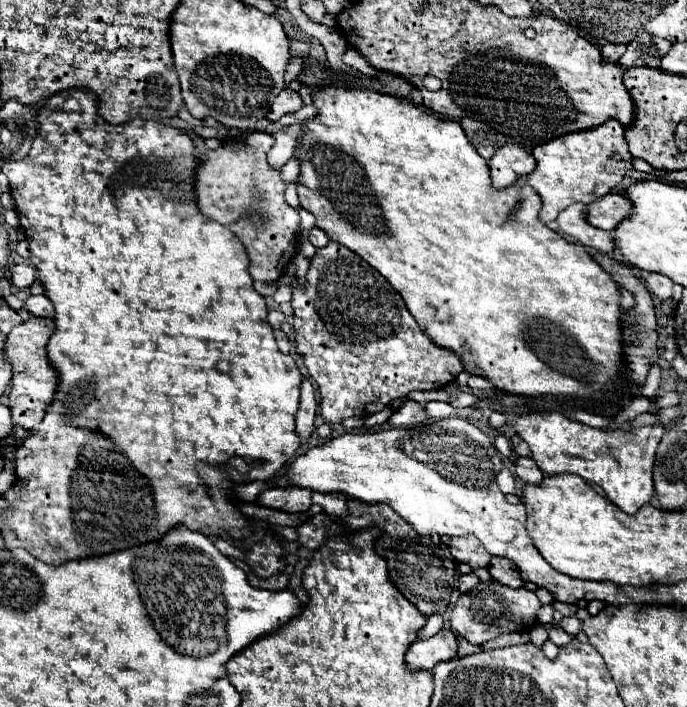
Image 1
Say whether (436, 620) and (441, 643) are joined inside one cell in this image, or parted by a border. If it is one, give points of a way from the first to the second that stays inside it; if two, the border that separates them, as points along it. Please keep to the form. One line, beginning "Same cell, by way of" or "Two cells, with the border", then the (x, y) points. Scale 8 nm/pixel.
Two cells, with the border (417, 639), (425, 640), (431, 638), (432, 636), (438, 634), (438, 632), (440, 632), (440, 630), (442, 630), (442, 628), (444, 627)

